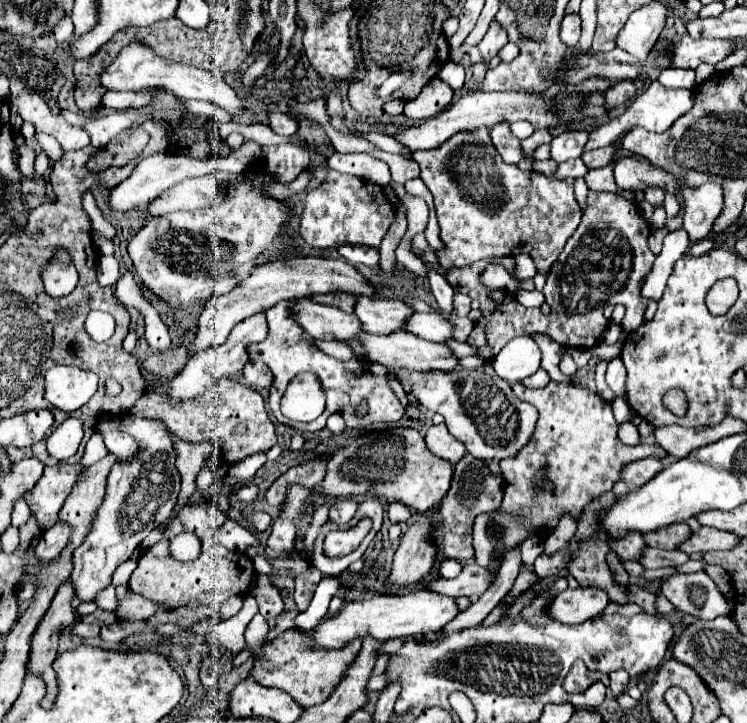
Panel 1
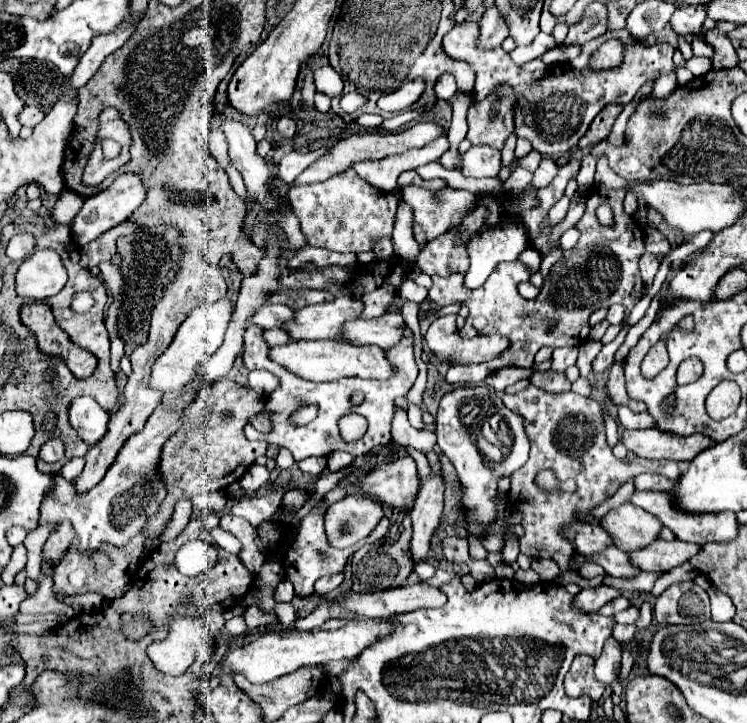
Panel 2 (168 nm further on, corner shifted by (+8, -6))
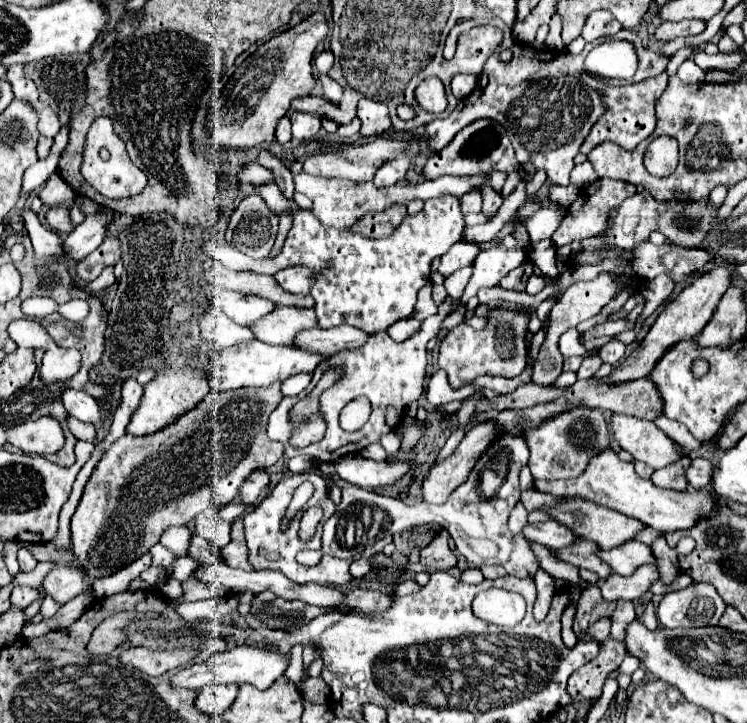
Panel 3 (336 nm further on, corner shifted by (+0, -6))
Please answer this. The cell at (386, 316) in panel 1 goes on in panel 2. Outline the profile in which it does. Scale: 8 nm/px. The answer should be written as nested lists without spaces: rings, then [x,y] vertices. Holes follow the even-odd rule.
[[[335,298],[329,304],[305,306],[295,312],[295,320],[285,326],[293,340],[317,340],[317,338],[341,338],[341,324],[345,320],[361,318],[361,302],[359,300],[343,300]]]

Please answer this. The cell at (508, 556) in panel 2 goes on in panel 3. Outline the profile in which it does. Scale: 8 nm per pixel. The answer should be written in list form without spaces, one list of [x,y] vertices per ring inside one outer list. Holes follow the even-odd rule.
[[[517,502],[515,508],[513,508],[513,512],[511,512],[511,516],[509,516],[509,530],[521,534],[523,526],[527,524],[527,516],[529,516],[529,512],[525,510],[525,506],[521,502]]]

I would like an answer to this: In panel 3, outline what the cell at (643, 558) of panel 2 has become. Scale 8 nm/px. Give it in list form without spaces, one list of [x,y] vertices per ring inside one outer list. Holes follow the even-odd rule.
[[[629,540],[629,544],[621,544],[621,548],[611,548],[611,550],[597,550],[597,556],[609,564],[611,572],[629,576],[635,572],[641,564],[655,564],[653,552],[647,544],[639,544]]]

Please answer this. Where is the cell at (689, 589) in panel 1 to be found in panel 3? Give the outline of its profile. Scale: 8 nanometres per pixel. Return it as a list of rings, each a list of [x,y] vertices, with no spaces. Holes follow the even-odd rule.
[[[691,584],[663,596],[657,606],[657,618],[665,628],[717,626],[725,608],[727,604],[713,584]]]

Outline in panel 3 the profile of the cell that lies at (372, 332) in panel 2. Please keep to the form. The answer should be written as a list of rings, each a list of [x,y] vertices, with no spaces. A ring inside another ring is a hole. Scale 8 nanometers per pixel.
[[[333,326],[329,330],[309,328],[297,334],[297,340],[293,340],[293,346],[309,348],[309,352],[321,352],[321,356],[333,356],[339,350],[357,348],[365,344],[367,338],[369,334],[351,326]]]

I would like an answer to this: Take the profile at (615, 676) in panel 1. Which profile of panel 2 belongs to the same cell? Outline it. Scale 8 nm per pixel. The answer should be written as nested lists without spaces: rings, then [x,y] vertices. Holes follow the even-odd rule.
[[[611,638],[603,648],[603,654],[595,660],[595,678],[603,686],[611,686],[613,682],[617,682],[619,670],[621,670],[621,646],[615,638]]]

